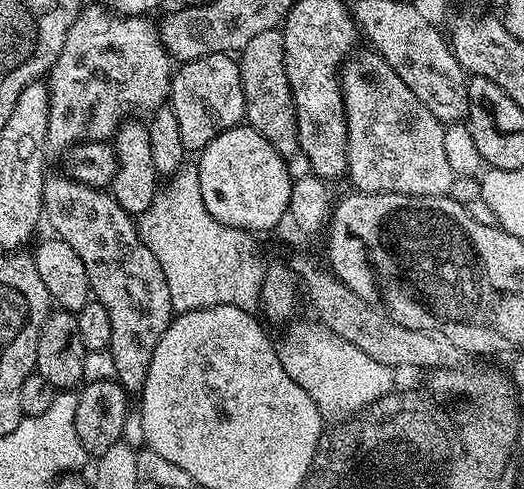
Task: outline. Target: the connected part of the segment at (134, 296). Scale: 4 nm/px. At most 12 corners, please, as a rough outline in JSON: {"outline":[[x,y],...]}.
{"outline":[[50,173],[43,214],[111,320],[112,373],[140,395],[171,288],[112,193]]}

